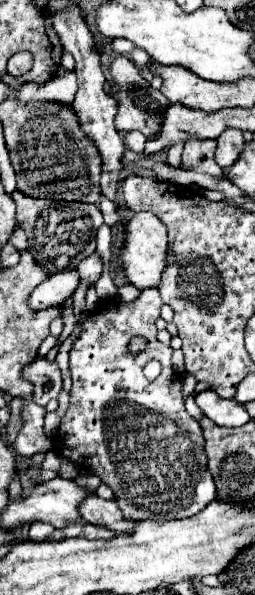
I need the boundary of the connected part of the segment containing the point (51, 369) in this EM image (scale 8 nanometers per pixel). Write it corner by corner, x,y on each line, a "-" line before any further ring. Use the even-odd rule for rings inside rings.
38,358
34,362
30,362
24,370
22,376
34,384
34,400
40,406
46,406
48,400
58,398
60,390
62,390
62,376
60,376
60,368
56,362
48,362
46,358
-
52,382
52,388
48,390
48,394
44,394
44,384

